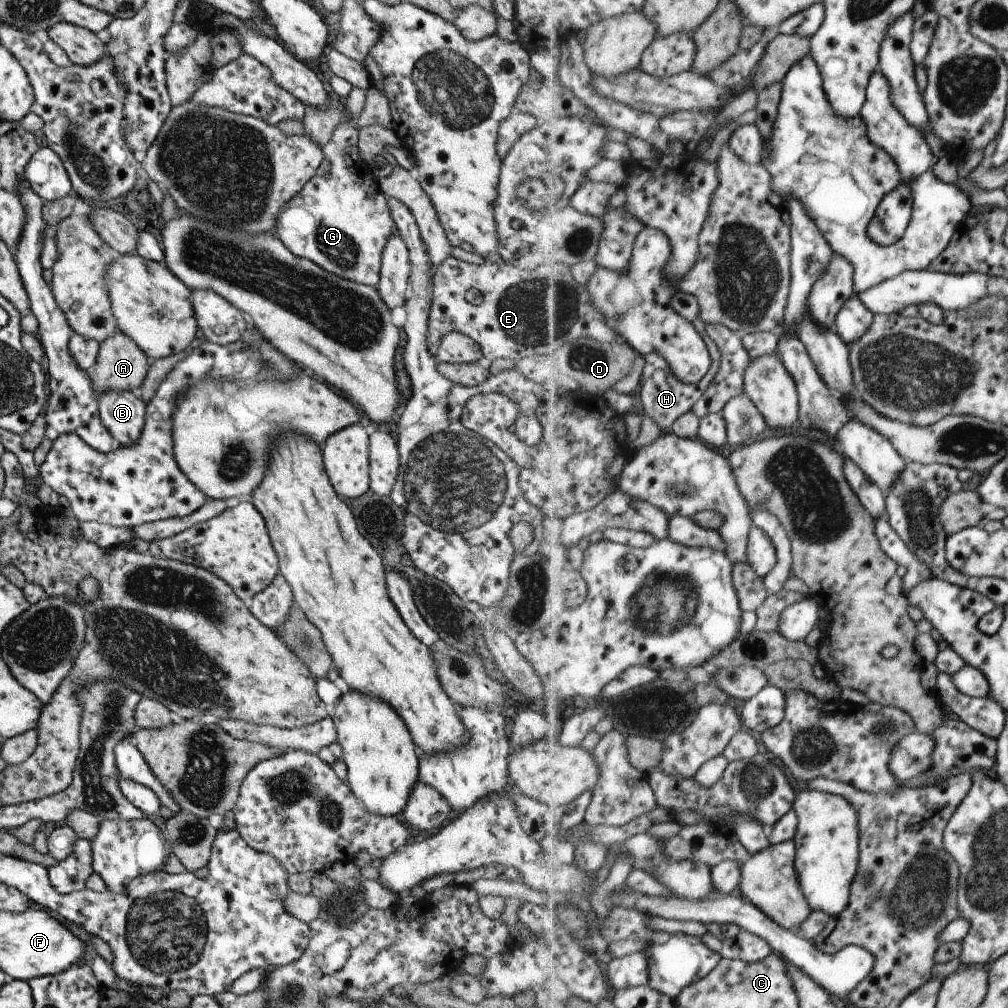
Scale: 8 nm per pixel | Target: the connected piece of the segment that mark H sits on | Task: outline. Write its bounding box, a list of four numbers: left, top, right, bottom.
[638,352,709,433]

